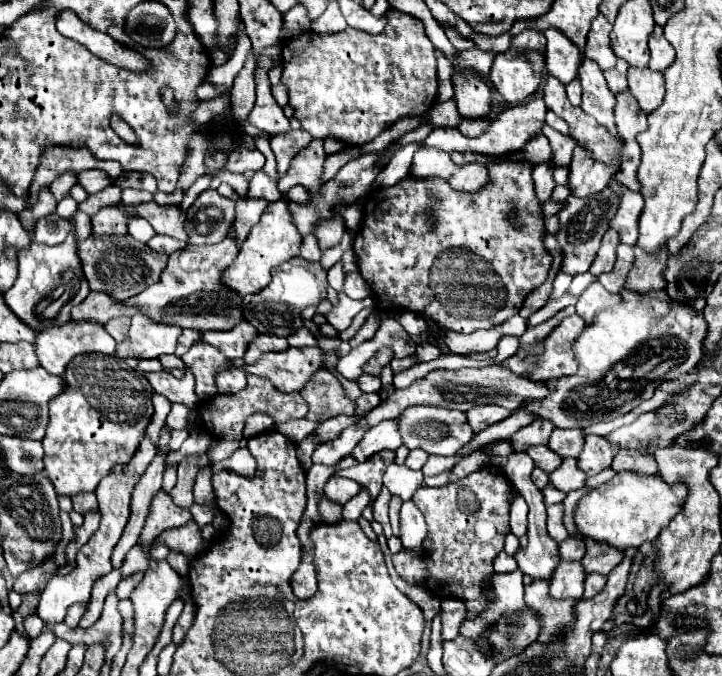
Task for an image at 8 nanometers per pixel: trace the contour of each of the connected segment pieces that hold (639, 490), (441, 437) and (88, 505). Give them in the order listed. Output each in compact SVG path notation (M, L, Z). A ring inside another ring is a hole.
M622 471L608 483L592 489L578 501L574 511L576 529L594 541L608 543L614 549L638 549L644 541L654 541L672 517L682 509L686 497L686 485L670 487L658 475L636 475L632 471Z
M416 405L408 407L400 417L400 433L404 439L404 445L408 449L424 449L430 455L456 455L458 449L468 445L474 437L472 427L468 425L466 413L444 409L444 407L430 407L430 405Z
M80 493L76 497L72 497L72 503L74 503L74 509L78 513L84 513L84 511L90 511L90 509L96 509L96 495L94 493Z

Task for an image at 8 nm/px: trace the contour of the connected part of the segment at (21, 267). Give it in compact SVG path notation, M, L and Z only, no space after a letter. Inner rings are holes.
M70 235L68 241L60 245L50 247L44 243L32 243L28 251L18 253L18 277L4 293L4 301L20 321L40 333L56 325L66 325L72 319L70 309L80 305L88 293L90 289L76 255L76 239Z

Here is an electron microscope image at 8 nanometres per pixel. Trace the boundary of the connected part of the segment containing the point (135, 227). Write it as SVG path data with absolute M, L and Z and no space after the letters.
M120 203L118 207L124 209L124 215L128 217L128 233L130 233L134 239L146 243L148 239L152 239L152 237L156 235L154 229L152 229L152 225L148 225L148 221L144 221L144 217L136 217L136 213L126 211L126 207L124 207L122 203Z

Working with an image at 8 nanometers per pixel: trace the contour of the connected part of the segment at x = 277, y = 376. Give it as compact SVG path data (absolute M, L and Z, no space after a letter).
M288 347L280 353L264 353L254 365L246 367L246 371L268 377L280 393L292 393L300 391L306 381L324 367L324 355L320 347Z

